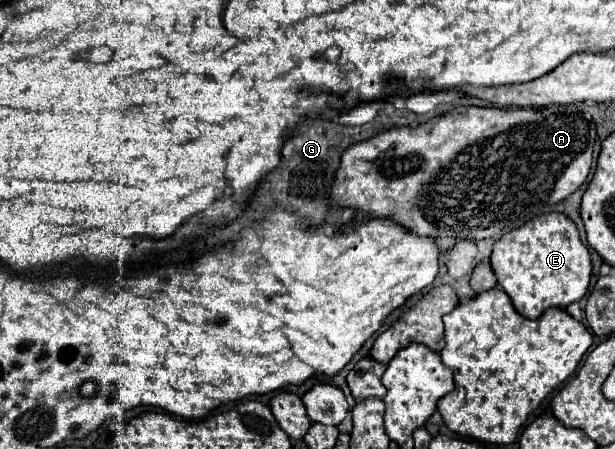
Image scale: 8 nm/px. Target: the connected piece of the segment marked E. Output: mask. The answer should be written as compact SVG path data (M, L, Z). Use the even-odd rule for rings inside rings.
M563 213L539 215L523 227L505 233L493 245L491 267L499 287L503 287L515 309L527 319L537 319L549 307L563 309L579 301L587 293L591 279L591 255L581 243L577 225Z

